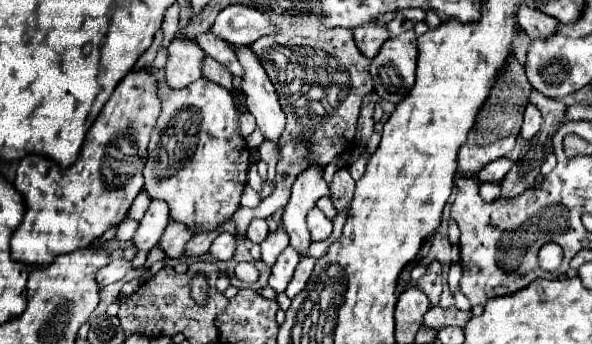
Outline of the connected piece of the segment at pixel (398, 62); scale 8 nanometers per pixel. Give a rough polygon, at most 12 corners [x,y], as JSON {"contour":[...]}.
{"contour":[[417,36],[387,40],[371,60],[375,92],[401,102],[415,84]]}

